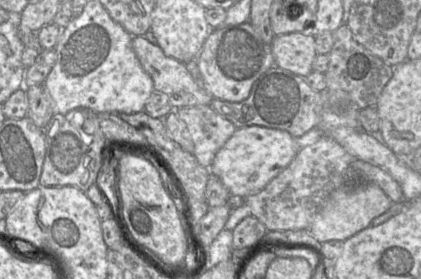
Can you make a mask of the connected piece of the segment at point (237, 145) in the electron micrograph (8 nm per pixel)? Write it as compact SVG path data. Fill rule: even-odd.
M258 125L236 128L216 153L209 169L221 180L234 201L243 201L261 191L291 163L299 150L295 137L285 130Z

